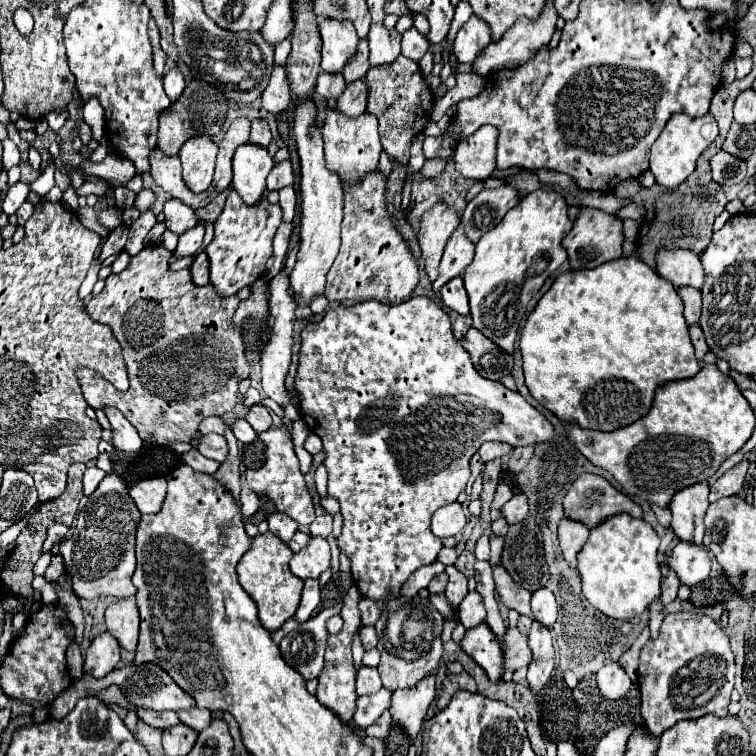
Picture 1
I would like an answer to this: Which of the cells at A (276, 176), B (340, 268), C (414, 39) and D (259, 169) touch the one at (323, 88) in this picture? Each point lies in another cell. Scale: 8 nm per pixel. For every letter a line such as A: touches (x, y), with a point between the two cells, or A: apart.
A: apart
B: apart
C: apart
D: apart

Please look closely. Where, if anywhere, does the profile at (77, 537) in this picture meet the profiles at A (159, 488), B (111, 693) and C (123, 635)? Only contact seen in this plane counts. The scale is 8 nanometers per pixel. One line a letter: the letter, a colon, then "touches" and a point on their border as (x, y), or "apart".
A: touches (133, 501)
B: apart
C: touches (123, 597)

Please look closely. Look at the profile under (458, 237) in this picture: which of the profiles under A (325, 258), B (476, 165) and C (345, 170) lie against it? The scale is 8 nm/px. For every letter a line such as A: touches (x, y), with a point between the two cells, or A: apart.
A: apart
B: apart
C: apart

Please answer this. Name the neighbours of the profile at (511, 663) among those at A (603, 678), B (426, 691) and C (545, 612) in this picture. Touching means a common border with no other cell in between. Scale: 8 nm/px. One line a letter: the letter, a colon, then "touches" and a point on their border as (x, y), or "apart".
A: apart
B: apart
C: apart

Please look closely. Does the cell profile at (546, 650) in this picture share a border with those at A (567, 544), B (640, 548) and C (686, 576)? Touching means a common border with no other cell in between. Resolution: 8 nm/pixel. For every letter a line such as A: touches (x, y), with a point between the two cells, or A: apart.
A: apart
B: apart
C: apart

